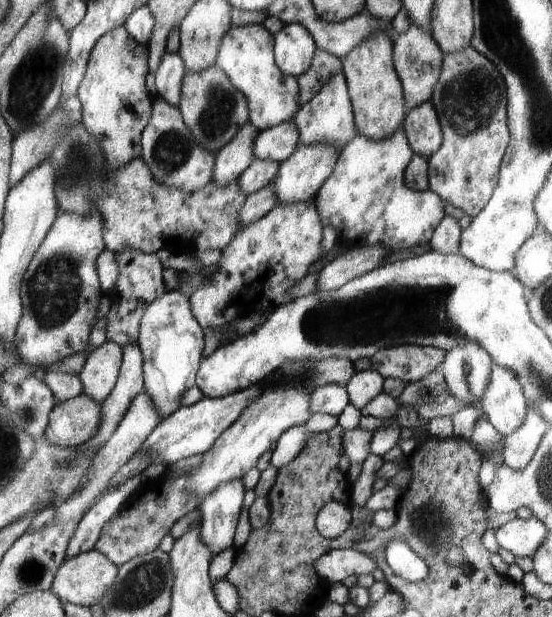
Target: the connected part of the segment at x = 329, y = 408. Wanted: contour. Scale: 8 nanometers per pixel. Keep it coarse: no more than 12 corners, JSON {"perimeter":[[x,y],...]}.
{"perimeter":[[324,384],[310,396],[310,411],[338,417],[350,403],[345,385]]}

